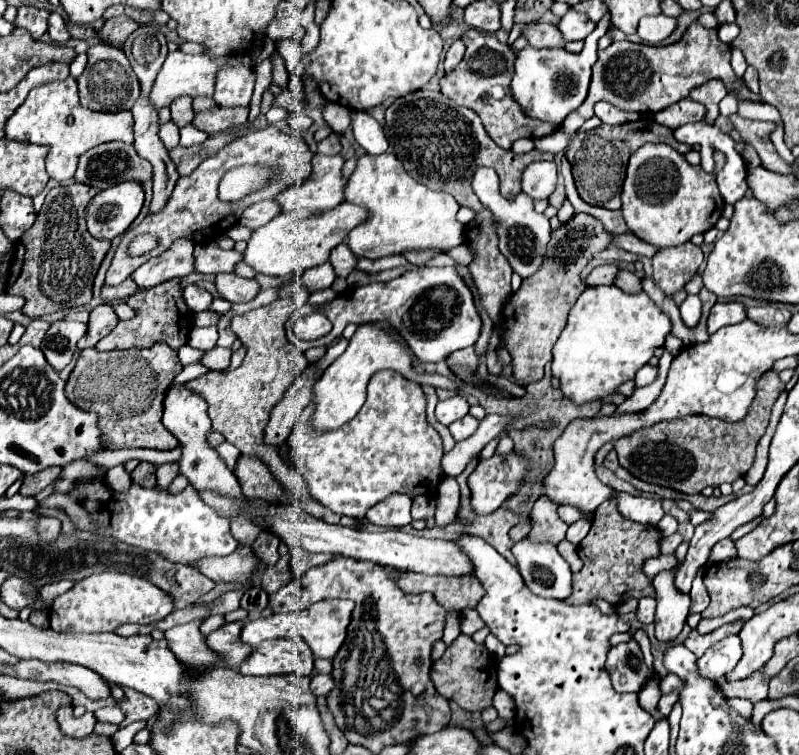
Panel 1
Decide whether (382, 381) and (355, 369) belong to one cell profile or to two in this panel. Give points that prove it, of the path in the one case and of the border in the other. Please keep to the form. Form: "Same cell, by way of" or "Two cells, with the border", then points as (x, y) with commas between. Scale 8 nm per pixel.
Two cells, with the border (358, 414), (366, 402), (369, 380), (377, 372), (386, 369), (396, 370), (400, 372), (400, 375), (422, 386)

